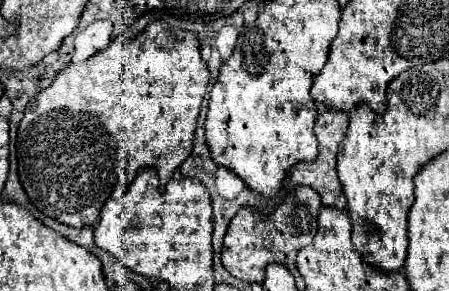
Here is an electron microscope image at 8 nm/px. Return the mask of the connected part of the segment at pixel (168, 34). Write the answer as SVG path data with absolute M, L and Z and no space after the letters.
M151 21L149 27L145 29L143 35L139 35L137 39L129 41L129 43L121 43L119 39L111 39L109 47L93 57L89 57L87 61L83 61L81 65L67 65L57 77L55 83L47 89L41 91L27 107L25 107L25 115L19 123L19 135L17 135L17 161L19 161L19 181L25 189L25 193L29 195L31 203L47 217L57 219L63 225L69 227L87 227L99 219L101 207L105 205L105 201L109 199L109 193L115 189L115 183L119 179L135 179L135 175L145 169L145 167L155 167L157 175L159 175L159 185L161 189L165 189L167 181L173 177L173 173L179 169L179 165L191 155L193 151L193 135L195 135L195 127L197 127L197 117L201 111L201 103L207 91L207 83L209 83L209 69L205 65L205 61L201 59L199 53L199 41L193 33L187 31L179 31L179 29L171 29L165 21Z

